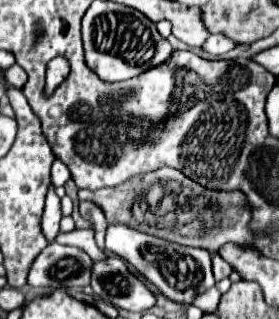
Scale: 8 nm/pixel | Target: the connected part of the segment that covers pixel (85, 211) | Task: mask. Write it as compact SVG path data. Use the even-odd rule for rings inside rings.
M81 201L79 203L79 213L81 217L89 219L93 223L93 231L95 231L95 241L99 245L99 249L103 249L103 241L105 241L105 229L107 229L107 221L105 221L105 215L103 211L95 205L95 203L89 203L89 201Z

